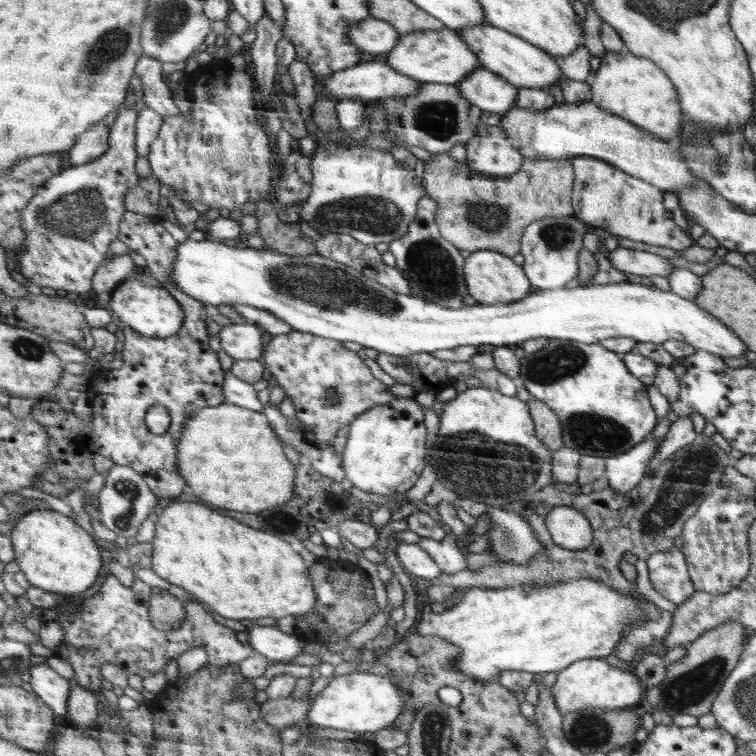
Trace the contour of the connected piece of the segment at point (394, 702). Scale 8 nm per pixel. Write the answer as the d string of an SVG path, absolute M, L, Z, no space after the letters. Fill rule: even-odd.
M354 670L330 678L329 684L312 700L306 719L310 726L374 733L386 726L390 727L401 716L404 704L401 689L392 679Z

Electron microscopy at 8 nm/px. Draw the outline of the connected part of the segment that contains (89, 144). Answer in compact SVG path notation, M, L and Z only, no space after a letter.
M99 122L84 133L76 146L68 152L70 166L86 165L105 156L111 150L111 130L106 122Z

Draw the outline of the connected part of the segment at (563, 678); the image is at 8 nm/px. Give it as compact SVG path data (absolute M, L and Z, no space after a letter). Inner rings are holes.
M585 658L573 662L568 668L557 673L556 683L551 691L556 707L562 714L590 707L602 709L632 708L642 696L641 679L632 671L614 668L601 658Z

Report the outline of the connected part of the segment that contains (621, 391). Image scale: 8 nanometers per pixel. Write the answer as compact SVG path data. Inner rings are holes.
M550 339L548 344L520 359L518 376L529 394L548 403L558 415L562 425L564 446L580 453L580 456L612 457L634 448L648 436L658 424L658 415L650 403L646 386L626 366L624 358L600 343L586 344L578 341Z

